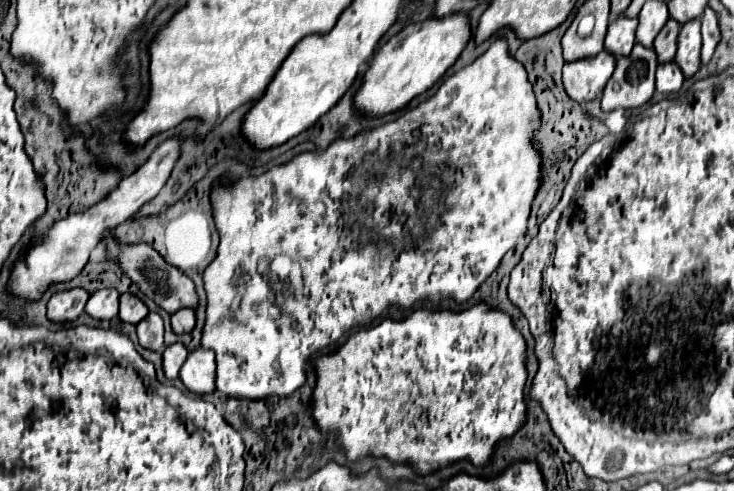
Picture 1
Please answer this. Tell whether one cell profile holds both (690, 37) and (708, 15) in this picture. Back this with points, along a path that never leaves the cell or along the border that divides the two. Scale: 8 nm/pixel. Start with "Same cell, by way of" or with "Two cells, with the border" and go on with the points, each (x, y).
Two cells, with the border (701, 19), (702, 26), (700, 31), (702, 34), (702, 50), (700, 55), (702, 65)

